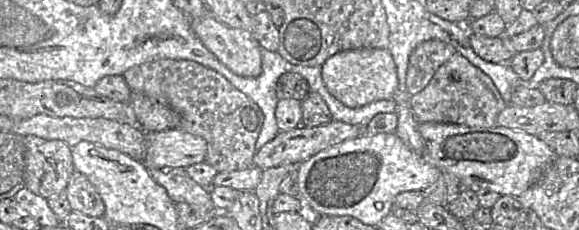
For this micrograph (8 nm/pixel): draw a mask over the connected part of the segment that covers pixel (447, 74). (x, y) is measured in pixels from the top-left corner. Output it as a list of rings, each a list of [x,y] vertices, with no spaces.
[[[455,52],[448,61],[437,69],[423,90],[410,98],[411,110],[419,123],[454,123],[469,127],[496,126],[497,116],[506,105],[512,104],[505,103],[492,79],[458,52]]]

